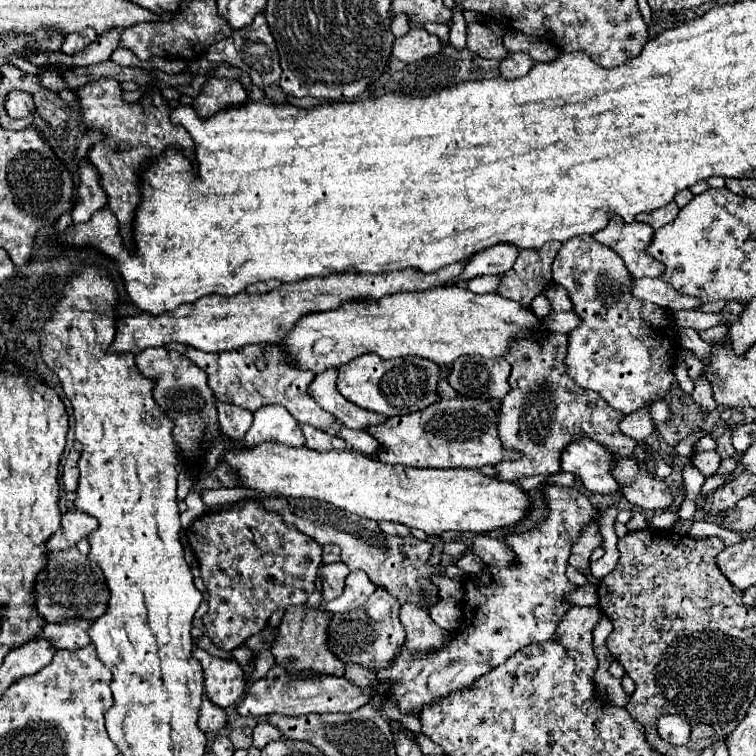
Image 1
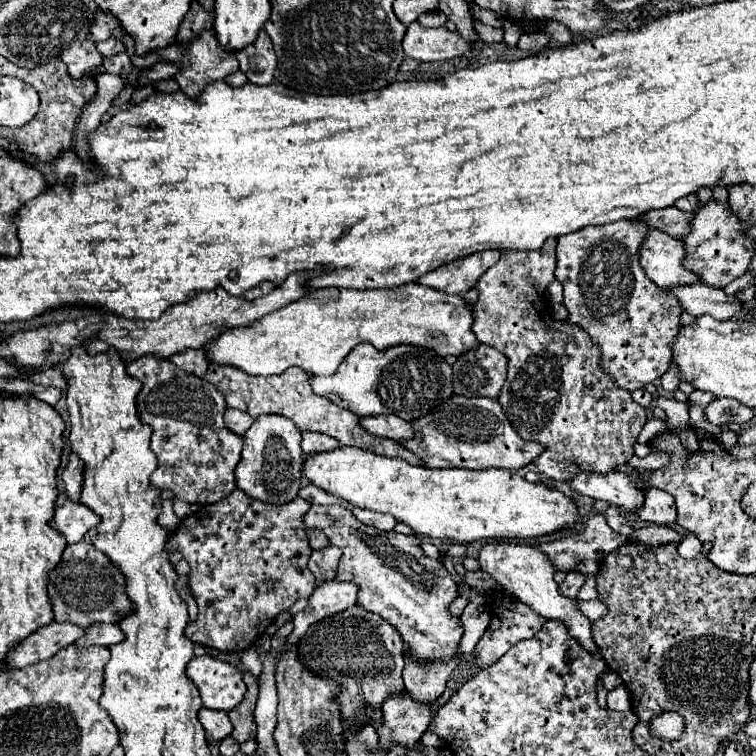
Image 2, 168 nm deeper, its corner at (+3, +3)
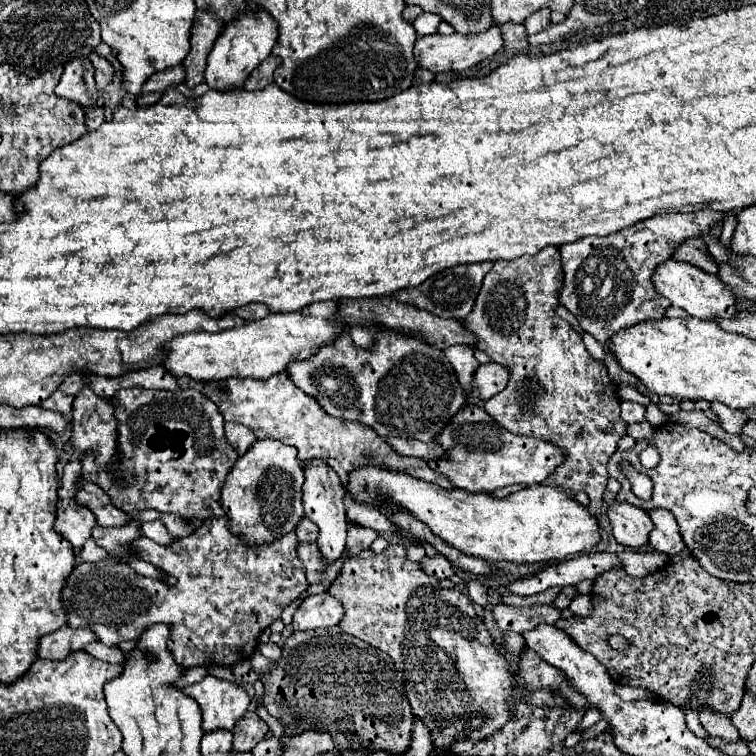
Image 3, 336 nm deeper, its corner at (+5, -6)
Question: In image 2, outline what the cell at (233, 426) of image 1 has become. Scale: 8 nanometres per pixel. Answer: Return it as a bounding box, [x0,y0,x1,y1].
[224,409,252,435]

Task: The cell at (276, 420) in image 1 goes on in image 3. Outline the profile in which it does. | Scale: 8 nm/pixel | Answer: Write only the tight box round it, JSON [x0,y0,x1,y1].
[220,438,304,546]

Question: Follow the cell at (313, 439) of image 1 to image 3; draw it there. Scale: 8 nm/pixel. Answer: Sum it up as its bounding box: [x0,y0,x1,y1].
[302,462,346,564]

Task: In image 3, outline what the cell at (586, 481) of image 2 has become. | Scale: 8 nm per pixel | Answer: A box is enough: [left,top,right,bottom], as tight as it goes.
[608,502,654,548]

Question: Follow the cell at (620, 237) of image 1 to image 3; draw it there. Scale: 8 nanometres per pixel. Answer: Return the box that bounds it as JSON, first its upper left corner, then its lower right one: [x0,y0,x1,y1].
[656,258,736,320]

